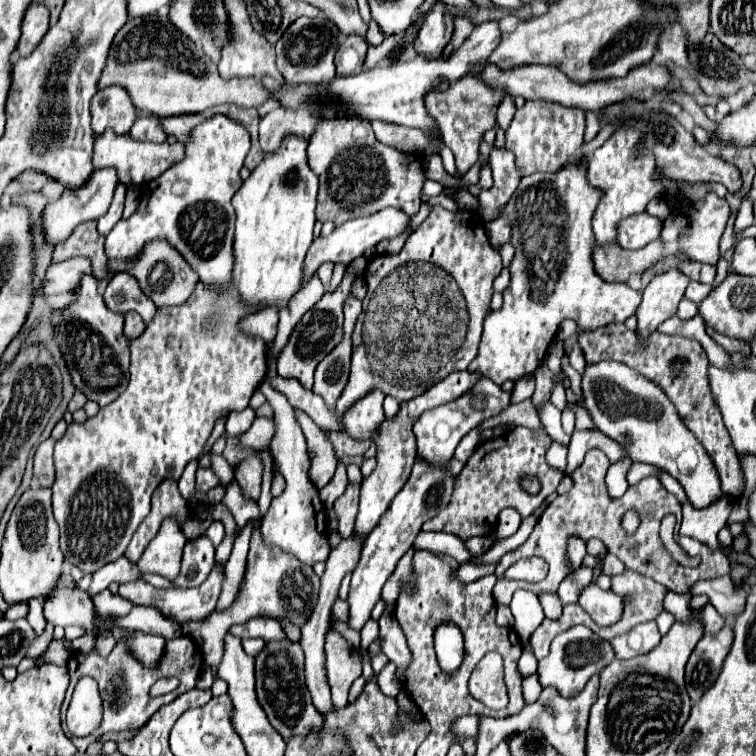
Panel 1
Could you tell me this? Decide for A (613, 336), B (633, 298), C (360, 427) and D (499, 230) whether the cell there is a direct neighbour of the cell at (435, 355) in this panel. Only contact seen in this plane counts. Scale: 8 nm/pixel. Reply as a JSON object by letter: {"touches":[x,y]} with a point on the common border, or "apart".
{"A":"apart","B":{"touches":[479,341]},"C":{"touches":[364,395]},"D":{"touches":[487,236]}}

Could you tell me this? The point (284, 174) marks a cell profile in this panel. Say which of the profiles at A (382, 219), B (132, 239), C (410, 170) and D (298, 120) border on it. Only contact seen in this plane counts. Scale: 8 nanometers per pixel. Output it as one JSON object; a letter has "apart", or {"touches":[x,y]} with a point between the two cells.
{"A":{"touches":[303,263]},"B":{"touches":[234,230]},"C":{"touches":[315,174]},"D":{"touches":[283,139]}}

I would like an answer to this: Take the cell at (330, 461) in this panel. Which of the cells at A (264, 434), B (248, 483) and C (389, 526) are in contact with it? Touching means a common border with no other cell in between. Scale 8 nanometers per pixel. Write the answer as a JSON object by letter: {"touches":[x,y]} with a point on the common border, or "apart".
{"A":"apart","B":"apart","C":"apart"}

